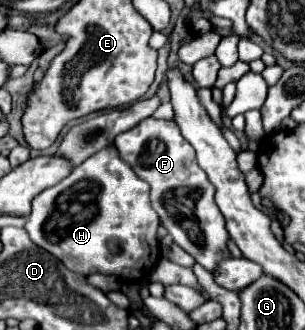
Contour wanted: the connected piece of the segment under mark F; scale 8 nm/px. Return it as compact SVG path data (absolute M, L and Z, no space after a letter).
M148 117L126 133L120 133L118 139L114 139L114 145L118 147L122 159L134 169L134 173L150 185L152 207L158 213L160 223L172 235L174 243L178 243L210 273L222 259L230 257L226 245L230 235L214 201L214 185L198 167L194 147L184 139L174 119Z

